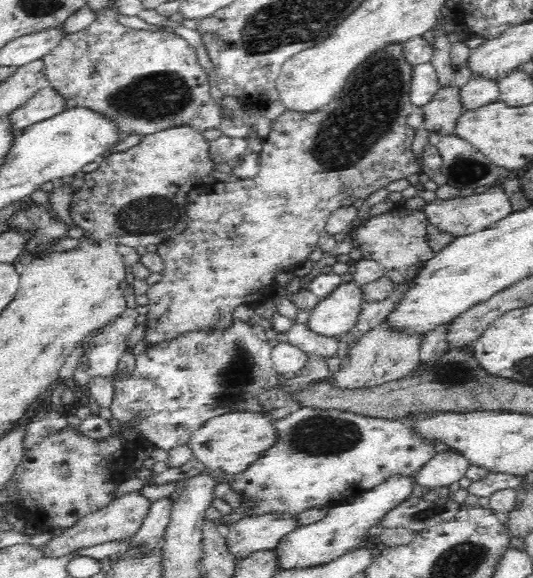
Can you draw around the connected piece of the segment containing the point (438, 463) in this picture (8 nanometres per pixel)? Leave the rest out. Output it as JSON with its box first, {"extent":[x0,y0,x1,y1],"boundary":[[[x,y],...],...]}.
{"extent":[417,448,471,488],"boundary":[[[448,448],[431,456],[427,464],[418,471],[417,483],[428,488],[440,488],[459,482],[467,474],[471,461],[462,450]]]}

